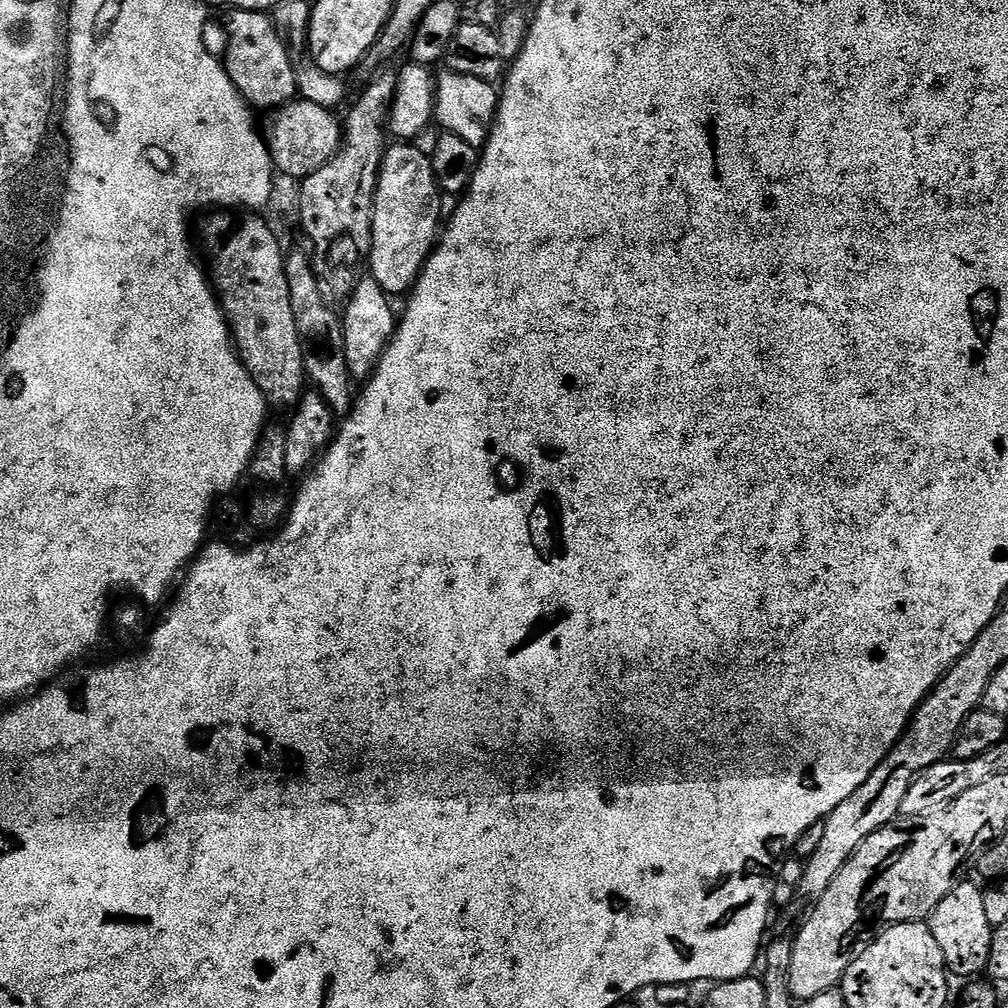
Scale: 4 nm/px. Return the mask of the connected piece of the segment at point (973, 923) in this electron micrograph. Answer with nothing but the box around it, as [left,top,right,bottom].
[926,883,993,978]

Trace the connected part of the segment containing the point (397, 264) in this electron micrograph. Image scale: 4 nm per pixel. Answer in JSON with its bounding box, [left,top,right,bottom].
[366,142,442,294]

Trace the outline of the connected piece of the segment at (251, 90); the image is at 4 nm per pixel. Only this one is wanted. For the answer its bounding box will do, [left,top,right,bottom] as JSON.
[222,8,297,110]

